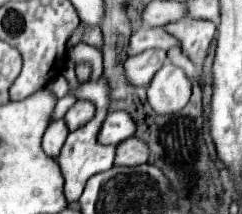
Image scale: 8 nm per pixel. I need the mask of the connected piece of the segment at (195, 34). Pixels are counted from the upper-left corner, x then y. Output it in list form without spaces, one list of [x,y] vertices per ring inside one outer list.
[[[185,17],[185,19],[179,19],[175,23],[167,23],[163,29],[179,39],[179,43],[183,47],[183,53],[195,63],[195,67],[197,67],[195,81],[201,87],[203,85],[203,71],[201,71],[203,69],[203,59],[207,57],[209,41],[213,41],[217,25],[211,23],[211,21]]]

